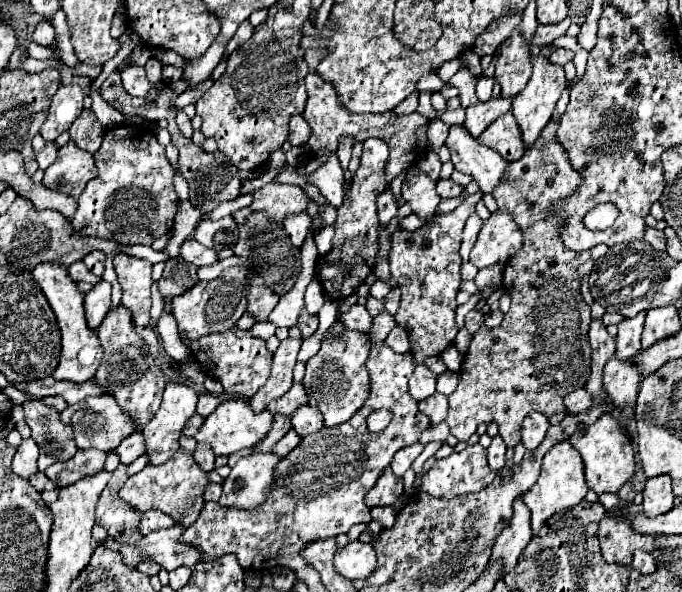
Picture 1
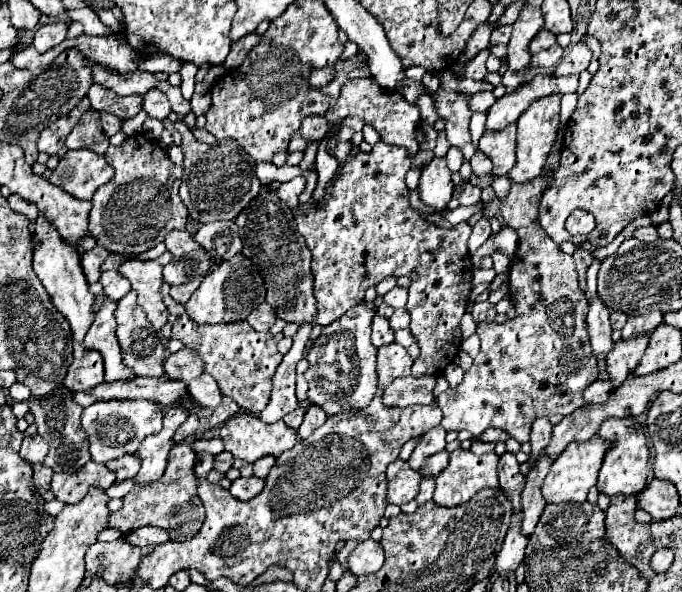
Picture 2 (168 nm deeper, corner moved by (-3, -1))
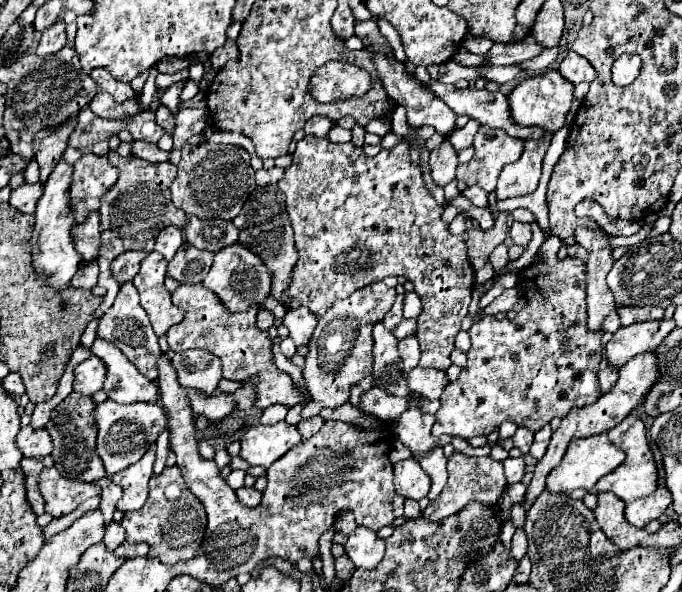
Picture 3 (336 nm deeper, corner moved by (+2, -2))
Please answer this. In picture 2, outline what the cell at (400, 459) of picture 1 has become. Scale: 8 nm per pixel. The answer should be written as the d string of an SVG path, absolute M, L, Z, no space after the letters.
M433 428L433 430L429 430L427 434L423 434L421 442L415 446L415 450L413 450L411 458L407 460L407 464L409 464L413 470L419 470L419 468L421 468L421 462L423 462L427 456L431 456L431 454L443 450L445 444L447 444L447 442L445 442L445 430L443 430L443 428Z

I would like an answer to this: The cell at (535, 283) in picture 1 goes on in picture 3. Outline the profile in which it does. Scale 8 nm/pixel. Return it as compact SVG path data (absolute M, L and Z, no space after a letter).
M550 237L550 239L546 239L546 241L542 243L542 247L540 247L540 251L538 251L538 255L536 255L536 259L534 259L534 263L518 273L518 277L520 277L520 287L522 287L522 289L528 289L528 291L524 293L524 297L528 299L528 305L526 305L522 311L518 311L518 315L516 315L514 319L498 321L496 317L486 315L480 323L474 323L474 325L472 325L472 329L470 329L472 347L470 347L470 351L468 351L468 365L462 369L460 377L458 377L454 383L448 383L448 385L446 385L446 389L442 391L442 397L440 397L440 403L442 403L442 405L440 405L438 413L436 413L436 425L434 425L434 429L432 429L436 437L440 437L440 435L458 435L458 437L462 437L462 439L472 439L472 437L476 437L476 435L490 435L492 429L498 427L498 425L500 425L502 421L506 421L506 419L514 421L514 423L520 425L520 427L528 427L528 429L532 429L532 431L538 431L538 429L542 429L546 423L550 423L554 417L560 417L560 419L566 417L572 407L592 405L592 403L600 397L598 367L600 367L600 361L602 361L602 357L604 357L604 349L602 349L602 331L590 331L588 325L586 325L586 317L588 317L588 315L586 315L586 265L584 265L582 259L572 259L572 257L560 261L560 259L556 257L560 245L562 245L560 237Z

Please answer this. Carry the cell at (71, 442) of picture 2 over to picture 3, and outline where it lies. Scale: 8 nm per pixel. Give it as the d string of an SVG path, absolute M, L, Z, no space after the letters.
M70 393L52 413L46 429L54 441L52 457L56 461L56 469L60 469L62 477L80 479L84 483L94 483L106 475L100 455L96 453L96 421L94 421L94 407L96 403L92 397L84 397L80 393Z

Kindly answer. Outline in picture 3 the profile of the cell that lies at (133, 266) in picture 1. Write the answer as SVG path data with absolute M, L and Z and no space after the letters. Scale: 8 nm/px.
M150 253L140 267L140 273L134 277L134 287L140 293L140 305L146 309L154 333L166 335L168 329L184 319L184 309L176 307L170 299L168 289L164 287L166 261L160 253Z

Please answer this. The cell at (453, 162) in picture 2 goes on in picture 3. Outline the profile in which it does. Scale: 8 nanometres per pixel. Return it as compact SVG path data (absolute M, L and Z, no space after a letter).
M470 119L466 123L464 129L456 129L452 135L450 135L450 141L454 145L454 149L464 149L464 147L470 147L472 145L472 137L476 135L480 123L476 119Z

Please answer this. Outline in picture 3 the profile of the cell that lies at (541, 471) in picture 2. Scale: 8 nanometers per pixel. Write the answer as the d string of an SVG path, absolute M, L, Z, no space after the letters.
M642 353L640 357L634 357L632 361L628 361L622 369L620 369L620 377L616 381L616 385L604 393L594 405L586 405L586 407L578 407L578 409L570 409L568 417L562 419L560 427L554 431L552 439L550 439L550 445L548 445L548 451L544 455L542 461L538 461L536 469L534 469L534 477L530 481L530 487L528 487L528 493L526 493L526 501L534 501L546 487L546 477L548 473L562 461L564 453L566 453L566 447L572 439L582 439L582 437L592 437L592 435L598 435L598 433L604 433L604 431L610 431L612 427L616 427L622 419L626 419L630 415L630 411L644 401L648 389L654 385L656 381L656 355L654 353Z

